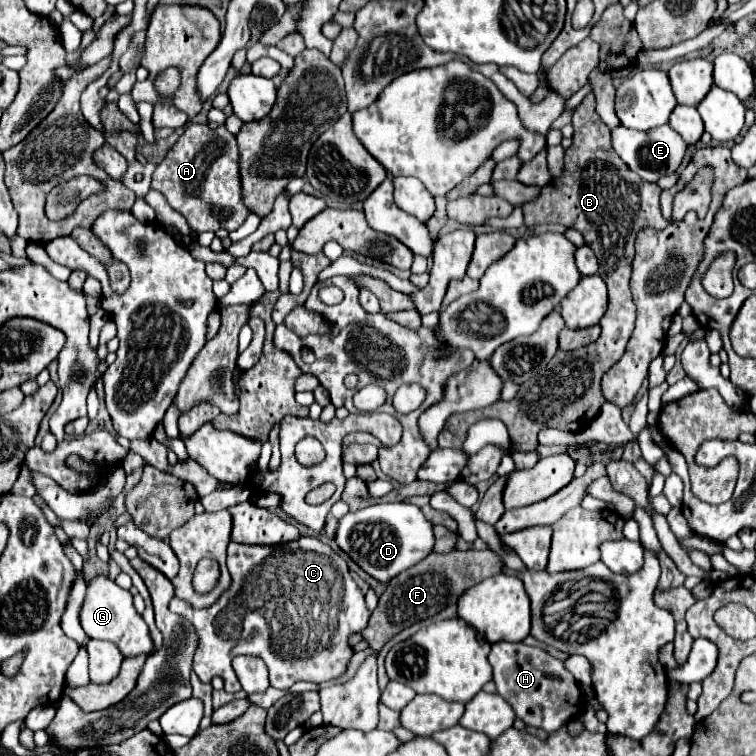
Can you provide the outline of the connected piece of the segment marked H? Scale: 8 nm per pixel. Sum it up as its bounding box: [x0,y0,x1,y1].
[488,642,582,732]

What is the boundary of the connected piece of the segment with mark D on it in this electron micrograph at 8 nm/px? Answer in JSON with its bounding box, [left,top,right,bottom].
[334,502,434,582]

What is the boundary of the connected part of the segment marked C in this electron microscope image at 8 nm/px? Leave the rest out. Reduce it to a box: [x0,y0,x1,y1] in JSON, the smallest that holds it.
[170,536,370,694]

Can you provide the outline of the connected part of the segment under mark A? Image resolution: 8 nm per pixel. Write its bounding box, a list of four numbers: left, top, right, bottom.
[152,124,248,232]

